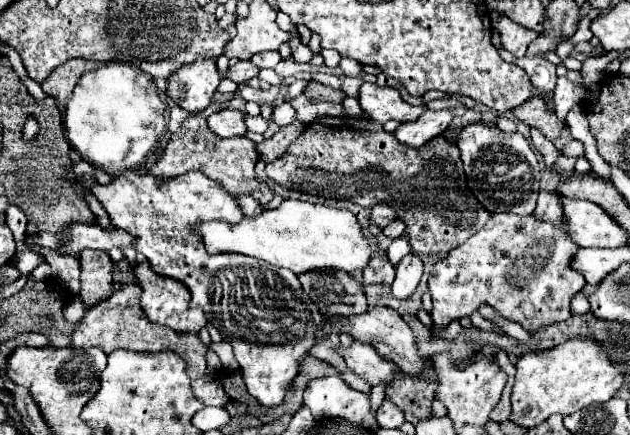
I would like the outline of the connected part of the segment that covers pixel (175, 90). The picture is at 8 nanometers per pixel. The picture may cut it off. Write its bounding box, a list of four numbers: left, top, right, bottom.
[167,59,219,113]

